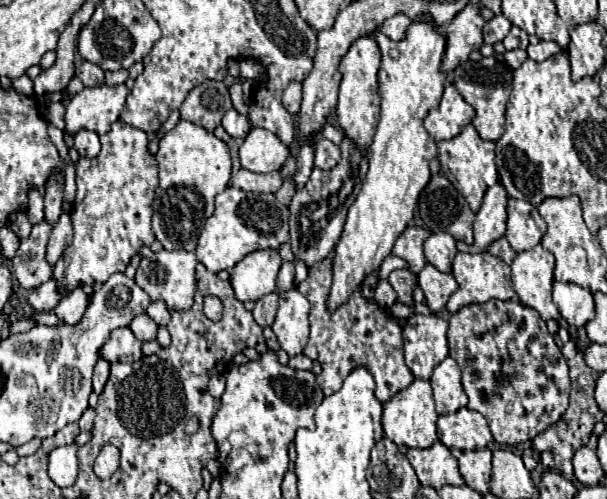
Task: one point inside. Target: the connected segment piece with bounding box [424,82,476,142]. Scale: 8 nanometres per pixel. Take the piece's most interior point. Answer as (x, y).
(447, 121)

